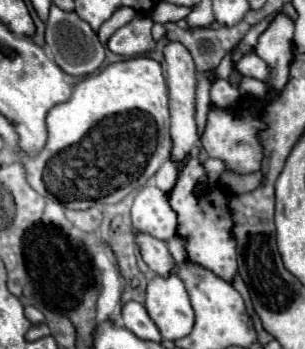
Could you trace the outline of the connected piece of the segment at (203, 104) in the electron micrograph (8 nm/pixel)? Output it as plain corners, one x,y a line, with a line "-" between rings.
199,79
199,85
197,85
197,127
199,127
199,133
205,127
205,117
207,117
207,111
211,107
209,85
211,85
209,79

